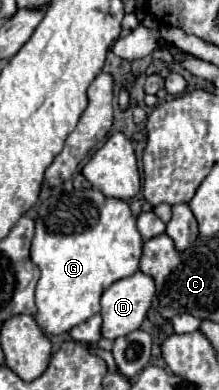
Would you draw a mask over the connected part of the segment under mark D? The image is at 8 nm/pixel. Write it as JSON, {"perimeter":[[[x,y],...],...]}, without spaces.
{"perimeter":[[[141,270],[111,284],[101,296],[103,336],[119,338],[141,326],[155,296],[155,282]]]}

